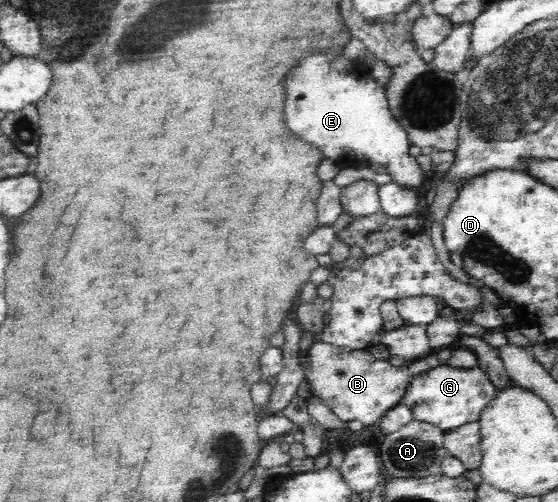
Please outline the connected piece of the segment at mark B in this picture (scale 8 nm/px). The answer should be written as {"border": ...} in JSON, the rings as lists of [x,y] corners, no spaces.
{"border":[[[322,340],[312,342],[308,359],[305,381],[310,385],[312,395],[320,397],[342,422],[356,419],[364,427],[378,423],[400,403],[414,375],[442,364],[433,352],[414,360],[409,366],[398,367],[390,364],[389,360],[373,358],[368,349],[350,350]]]}

